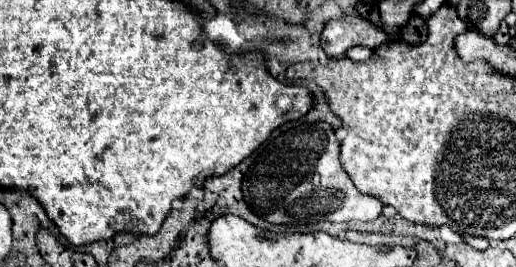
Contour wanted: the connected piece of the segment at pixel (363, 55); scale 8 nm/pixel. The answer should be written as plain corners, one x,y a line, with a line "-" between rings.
352,47
352,49
348,49
346,53
348,53
348,57
350,57
352,61
358,61
358,63
368,61
370,55
372,55
372,51
370,51
368,47

